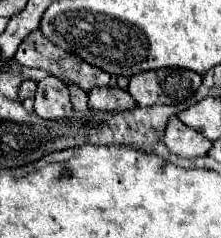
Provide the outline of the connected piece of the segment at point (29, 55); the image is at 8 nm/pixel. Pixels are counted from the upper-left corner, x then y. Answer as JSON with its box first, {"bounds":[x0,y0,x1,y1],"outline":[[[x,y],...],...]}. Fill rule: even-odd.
{"bounds":[16,30,117,92],"outline":[[[34,30],[30,32],[30,36],[26,36],[16,52],[16,60],[28,68],[44,68],[60,80],[82,86],[86,92],[94,86],[117,85],[116,76],[102,72],[100,68],[94,68],[84,60],[78,60],[78,56],[74,56],[72,52],[62,52],[62,48],[50,44],[50,40],[46,40],[40,30]]]}

